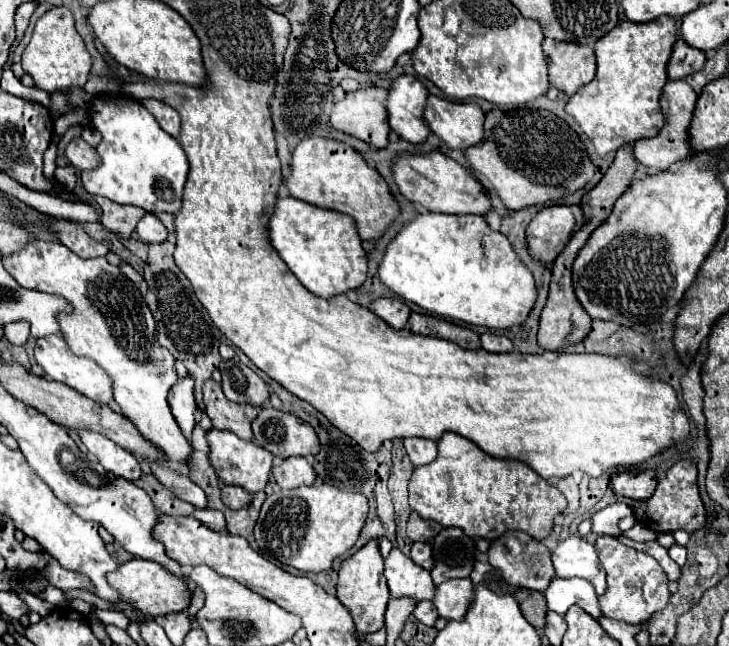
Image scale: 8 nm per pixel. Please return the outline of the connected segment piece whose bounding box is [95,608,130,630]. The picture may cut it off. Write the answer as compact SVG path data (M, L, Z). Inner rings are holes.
M97 608L95 610L95 614L99 619L102 620L104 624L114 624L123 630L127 630L127 627L130 623L130 620L120 612L102 610Z

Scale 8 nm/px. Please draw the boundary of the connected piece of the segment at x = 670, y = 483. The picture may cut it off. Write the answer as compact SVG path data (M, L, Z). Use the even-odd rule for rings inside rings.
M683 459L679 463L675 463L667 475L659 481L653 497L645 499L645 501L629 501L633 509L641 511L641 513L633 513L637 523L657 531L657 533L671 533L677 529L685 529L689 533L705 527L707 523L707 515L705 515L705 507L703 501L699 497L699 489L697 489L697 465L689 459Z

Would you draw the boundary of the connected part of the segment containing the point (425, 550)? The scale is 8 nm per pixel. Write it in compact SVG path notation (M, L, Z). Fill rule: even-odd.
M413 543L411 555L409 555L417 565L425 567L425 569L433 569L433 553L431 553L431 545L429 543Z

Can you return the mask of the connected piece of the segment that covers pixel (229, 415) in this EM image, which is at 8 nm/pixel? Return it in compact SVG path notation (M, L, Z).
M209 379L203 385L203 399L205 399L205 413L211 417L215 429L233 431L237 437L251 441L251 421L257 417L259 407L247 403L233 403L221 391L221 385Z

